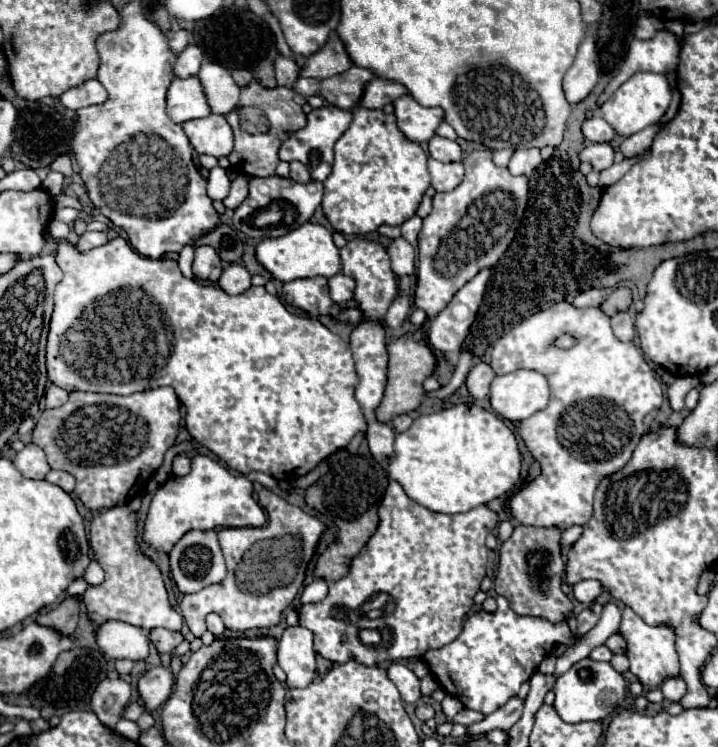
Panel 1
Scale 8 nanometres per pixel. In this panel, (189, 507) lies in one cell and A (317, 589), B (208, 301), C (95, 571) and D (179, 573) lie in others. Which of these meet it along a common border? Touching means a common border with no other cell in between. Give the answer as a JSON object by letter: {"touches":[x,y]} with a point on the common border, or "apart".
{"A":"apart","B":{"touches":[249,472]},"C":"apart","D":{"touches":[189,531]}}

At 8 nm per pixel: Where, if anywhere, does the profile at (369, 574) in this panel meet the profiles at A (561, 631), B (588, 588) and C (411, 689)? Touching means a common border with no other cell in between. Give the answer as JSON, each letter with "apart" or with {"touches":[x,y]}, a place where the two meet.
{"A":{"touches":[450,641]},"B":"apart","C":{"touches":[396,660]}}

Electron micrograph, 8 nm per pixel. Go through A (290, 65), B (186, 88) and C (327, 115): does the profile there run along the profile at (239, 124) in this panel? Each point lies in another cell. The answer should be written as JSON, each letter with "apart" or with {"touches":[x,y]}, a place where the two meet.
{"A":{"touches":[285,86]},"B":"apart","C":{"touches":[289,136]}}

